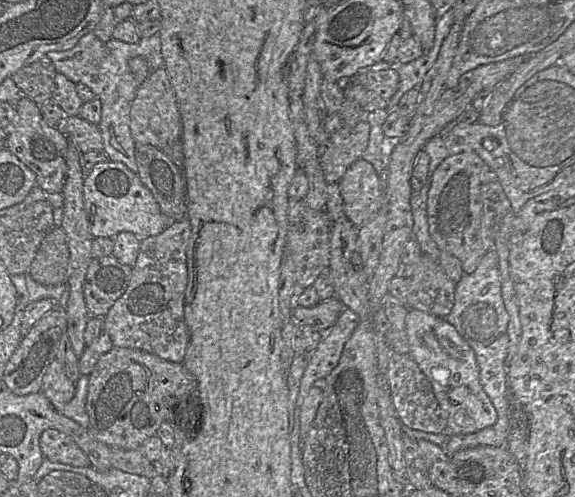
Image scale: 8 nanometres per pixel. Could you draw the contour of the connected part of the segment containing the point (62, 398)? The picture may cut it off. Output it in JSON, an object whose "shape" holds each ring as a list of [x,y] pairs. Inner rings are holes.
{"shape":[[[53,361],[43,377],[41,393],[61,411],[75,396],[76,385],[65,374],[62,365]]]}

